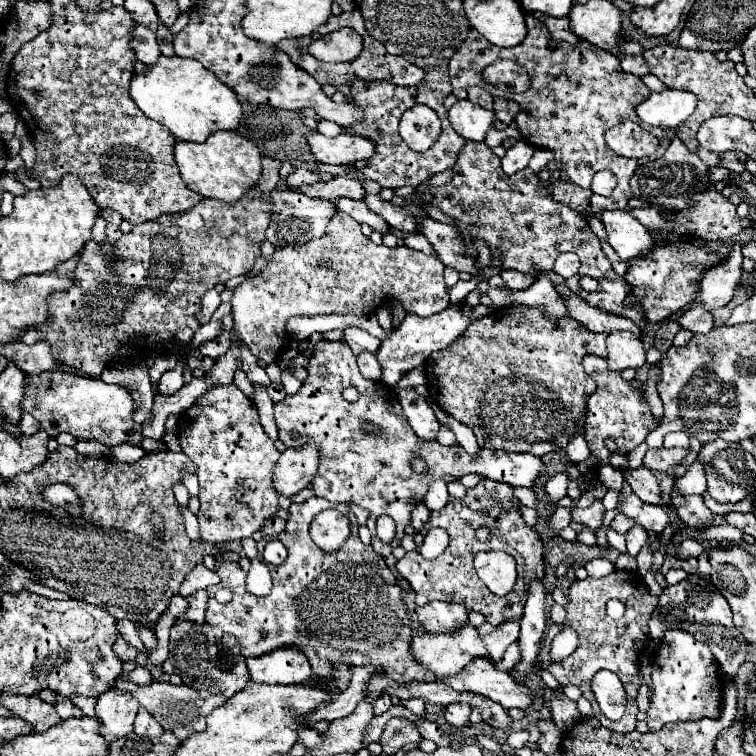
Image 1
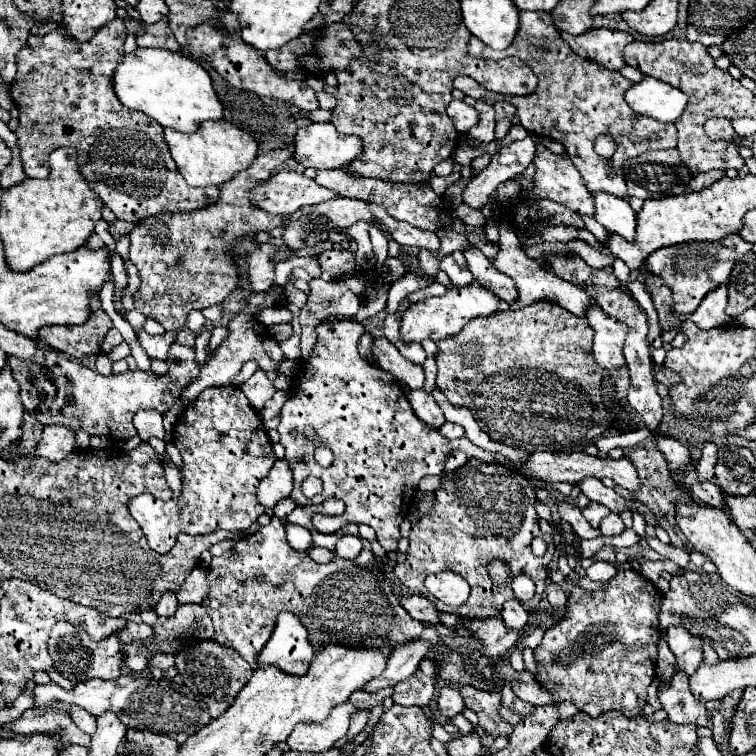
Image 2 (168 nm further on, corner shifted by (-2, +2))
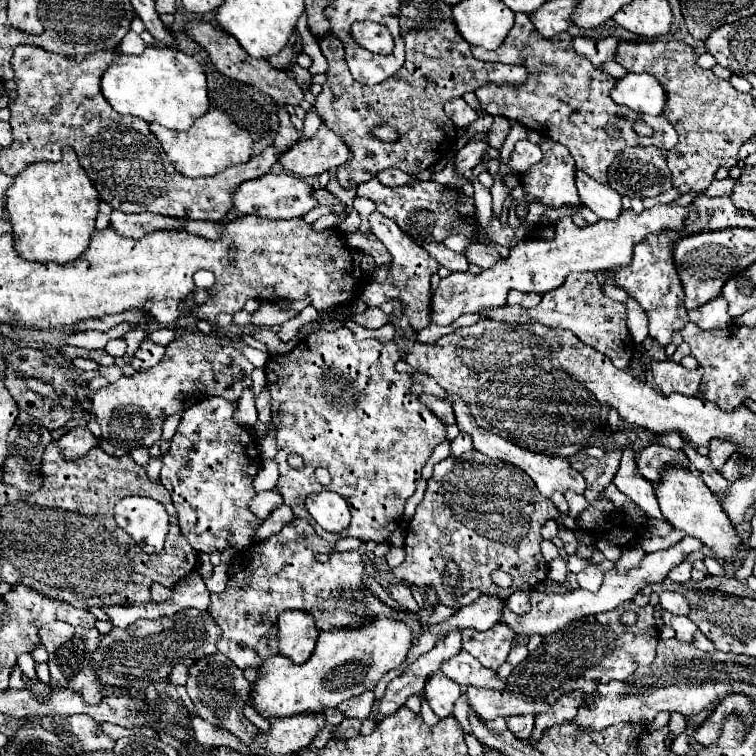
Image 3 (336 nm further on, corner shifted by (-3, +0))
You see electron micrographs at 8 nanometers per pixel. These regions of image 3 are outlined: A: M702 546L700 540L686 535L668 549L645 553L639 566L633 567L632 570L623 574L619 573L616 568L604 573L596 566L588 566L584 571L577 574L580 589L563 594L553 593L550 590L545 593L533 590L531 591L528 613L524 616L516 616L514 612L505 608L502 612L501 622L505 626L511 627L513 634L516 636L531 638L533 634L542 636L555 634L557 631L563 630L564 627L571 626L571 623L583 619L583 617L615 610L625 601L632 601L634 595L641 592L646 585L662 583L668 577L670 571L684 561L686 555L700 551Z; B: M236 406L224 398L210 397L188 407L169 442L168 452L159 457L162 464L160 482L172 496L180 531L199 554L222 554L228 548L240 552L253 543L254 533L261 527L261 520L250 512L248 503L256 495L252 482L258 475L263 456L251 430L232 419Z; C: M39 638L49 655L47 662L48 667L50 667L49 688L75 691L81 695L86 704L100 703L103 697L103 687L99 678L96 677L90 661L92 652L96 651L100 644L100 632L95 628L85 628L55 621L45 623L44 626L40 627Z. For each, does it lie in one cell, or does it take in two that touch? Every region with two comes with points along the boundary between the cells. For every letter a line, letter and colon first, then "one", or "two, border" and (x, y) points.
A: two, border (604, 573), (602, 582), (596, 590), (580, 589)
B: one
C: one

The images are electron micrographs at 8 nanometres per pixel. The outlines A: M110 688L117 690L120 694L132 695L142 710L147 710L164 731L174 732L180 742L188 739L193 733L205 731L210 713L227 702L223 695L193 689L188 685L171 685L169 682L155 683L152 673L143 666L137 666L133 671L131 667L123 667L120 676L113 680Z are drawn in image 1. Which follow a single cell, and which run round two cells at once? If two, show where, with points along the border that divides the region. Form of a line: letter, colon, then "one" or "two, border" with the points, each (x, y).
A: two, border (130, 671), (124, 676), (126, 679), (131, 679), (141, 684), (154, 683)

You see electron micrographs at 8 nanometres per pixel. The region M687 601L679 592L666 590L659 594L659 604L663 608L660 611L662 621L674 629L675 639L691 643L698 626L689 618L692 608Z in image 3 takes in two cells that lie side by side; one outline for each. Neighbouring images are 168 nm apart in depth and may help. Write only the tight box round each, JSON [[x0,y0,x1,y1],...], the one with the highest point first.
[[659,590,692,617],[660,611,698,643]]

